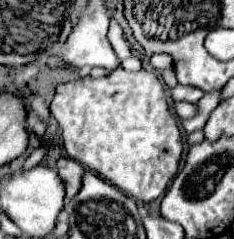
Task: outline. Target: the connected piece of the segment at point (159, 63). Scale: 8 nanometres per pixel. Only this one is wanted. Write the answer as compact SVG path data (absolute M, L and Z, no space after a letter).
M155 54L151 57L150 63L159 72L162 73L166 68L172 66L172 57L168 54Z

